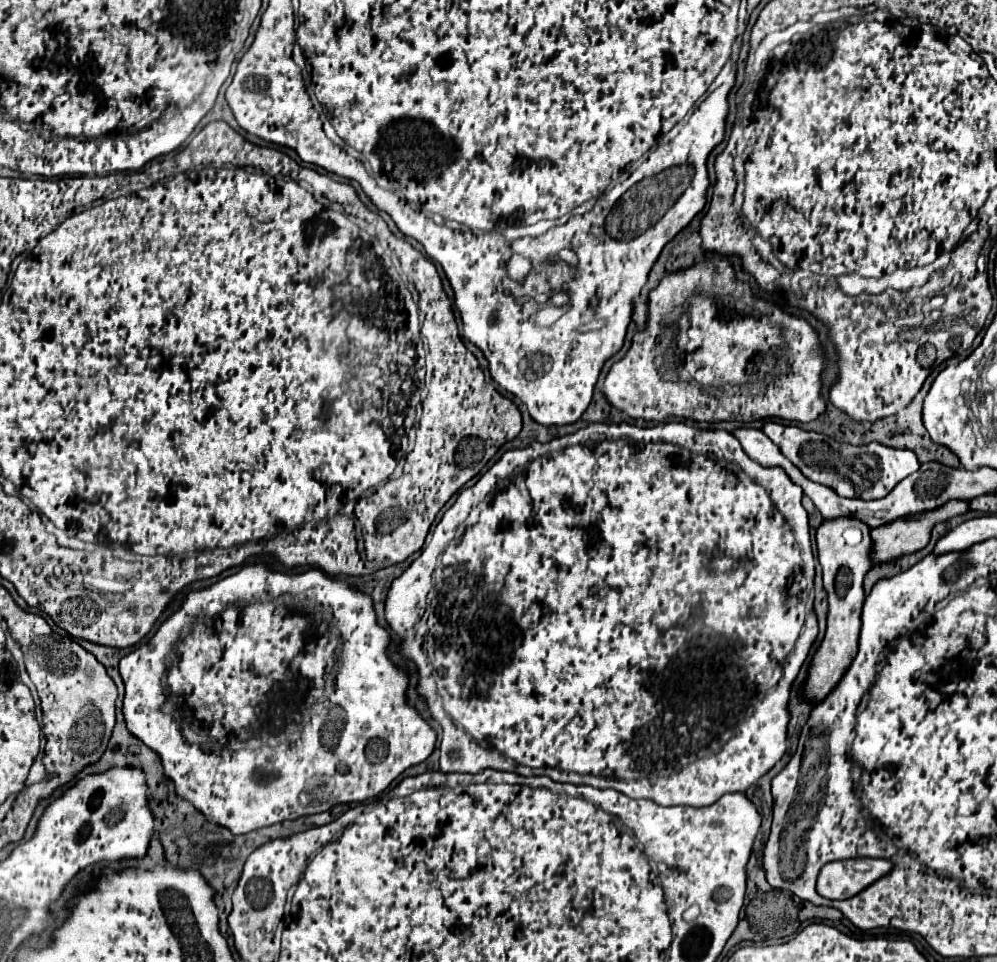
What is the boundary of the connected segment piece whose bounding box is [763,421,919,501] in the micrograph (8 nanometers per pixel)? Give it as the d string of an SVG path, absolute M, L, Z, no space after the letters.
M765 423L763 433L781 449L781 453L811 481L827 485L833 489L839 497L851 497L851 499L881 499L885 497L899 481L903 481L907 475L915 473L919 469L917 457L913 457L913 451L909 449L893 449L883 447L879 443L869 445L841 445L839 441L821 435L803 431L799 427L783 427L779 423Z

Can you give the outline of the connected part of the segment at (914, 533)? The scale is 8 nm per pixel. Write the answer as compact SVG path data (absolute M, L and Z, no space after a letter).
M949 501L949 505L945 505L945 509L937 509L937 513L921 513L921 517L913 517L909 521L895 521L893 525L871 529L873 565L891 563L903 555L923 549L929 543L935 523L947 521L949 517L961 515L965 511L967 501Z

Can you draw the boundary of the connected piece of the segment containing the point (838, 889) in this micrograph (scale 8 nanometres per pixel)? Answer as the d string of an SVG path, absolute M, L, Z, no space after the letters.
M845 859L821 867L817 877L817 893L825 899L851 899L873 881L889 875L893 863L887 859Z

